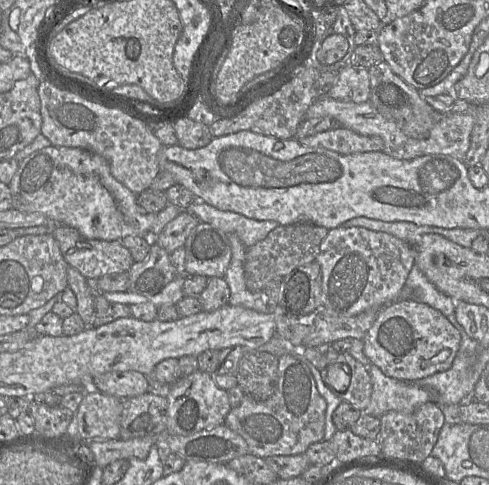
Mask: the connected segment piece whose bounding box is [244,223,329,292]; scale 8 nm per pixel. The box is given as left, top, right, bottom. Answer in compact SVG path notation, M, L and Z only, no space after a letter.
M279 224L265 239L247 247L244 263L244 278L247 288L254 292L262 292L265 285L271 280L283 279L297 267L315 261L320 245L328 231L325 227L313 224Z

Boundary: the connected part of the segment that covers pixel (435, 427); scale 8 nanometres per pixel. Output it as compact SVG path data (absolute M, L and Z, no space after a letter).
M430 401L421 405L411 414L389 411L380 417L380 422L381 429L376 441L381 448L381 454L423 462L431 455L445 423L445 418L441 406Z

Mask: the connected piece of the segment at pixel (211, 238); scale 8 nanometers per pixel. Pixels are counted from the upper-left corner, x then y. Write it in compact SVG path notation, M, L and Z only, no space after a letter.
M200 222L190 233L184 247L186 274L224 277L232 259L230 241L224 232Z

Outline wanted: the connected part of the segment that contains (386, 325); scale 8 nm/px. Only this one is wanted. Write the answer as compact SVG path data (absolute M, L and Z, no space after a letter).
M413 300L395 301L383 307L364 341L364 354L388 377L416 381L448 370L456 357L461 334L438 310Z

